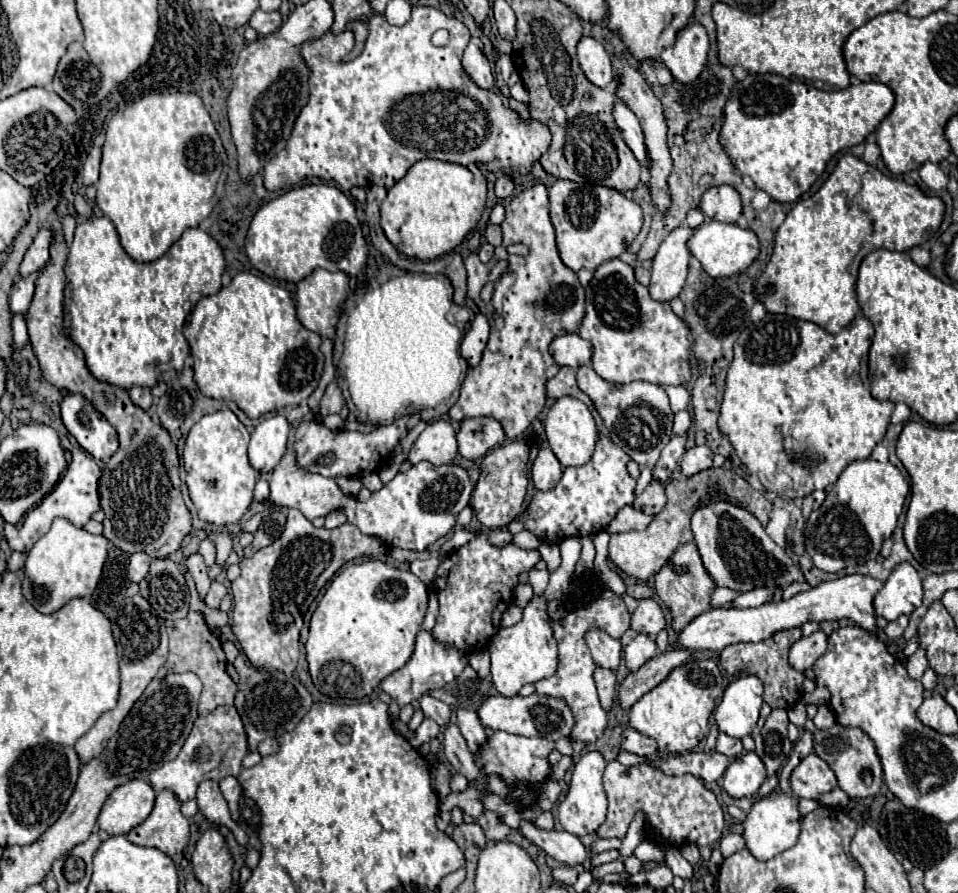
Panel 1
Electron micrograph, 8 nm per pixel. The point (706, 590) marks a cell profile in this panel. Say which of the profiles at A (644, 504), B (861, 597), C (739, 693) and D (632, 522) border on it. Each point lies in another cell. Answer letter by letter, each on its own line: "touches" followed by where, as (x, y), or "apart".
A: apart
B: touches (693, 619)
C: apart
D: apart

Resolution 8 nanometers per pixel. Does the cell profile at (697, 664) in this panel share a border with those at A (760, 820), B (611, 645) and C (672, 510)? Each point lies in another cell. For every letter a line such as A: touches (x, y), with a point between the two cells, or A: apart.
A: apart
B: apart
C: apart

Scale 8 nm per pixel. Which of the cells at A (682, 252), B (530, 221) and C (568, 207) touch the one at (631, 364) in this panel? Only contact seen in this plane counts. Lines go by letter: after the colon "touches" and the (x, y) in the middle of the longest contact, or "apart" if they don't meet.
A: touches (656, 299)
B: touches (585, 309)
C: touches (605, 262)

